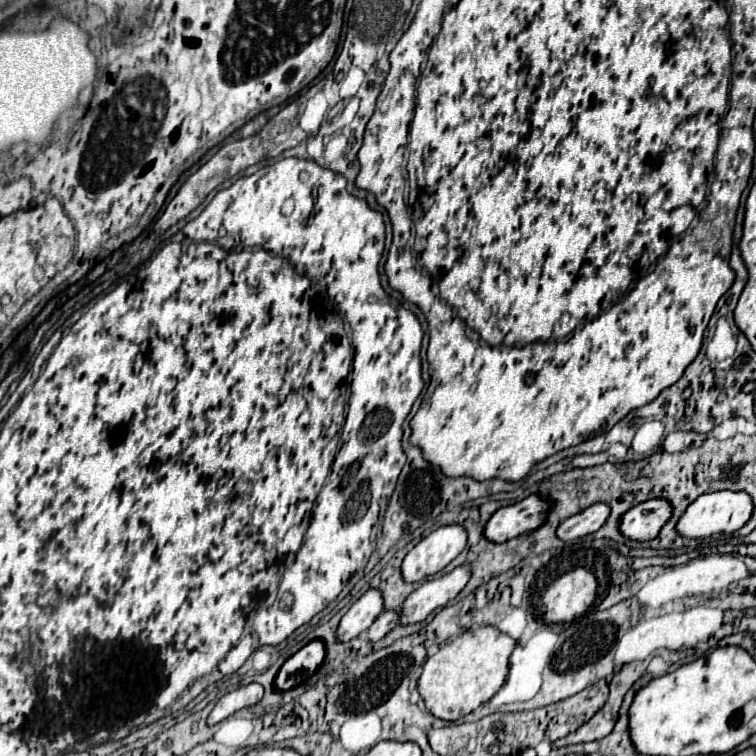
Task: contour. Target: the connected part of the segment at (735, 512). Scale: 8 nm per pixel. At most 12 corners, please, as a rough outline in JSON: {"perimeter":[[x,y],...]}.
{"perimeter":[[711,492],[685,510],[677,532],[705,538],[749,522],[747,492]]}

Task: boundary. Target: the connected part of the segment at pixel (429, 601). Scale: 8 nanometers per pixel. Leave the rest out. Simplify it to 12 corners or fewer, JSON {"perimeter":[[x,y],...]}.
{"perimeter":[[467,566],[423,582],[401,606],[401,624],[425,620],[471,578]]}

